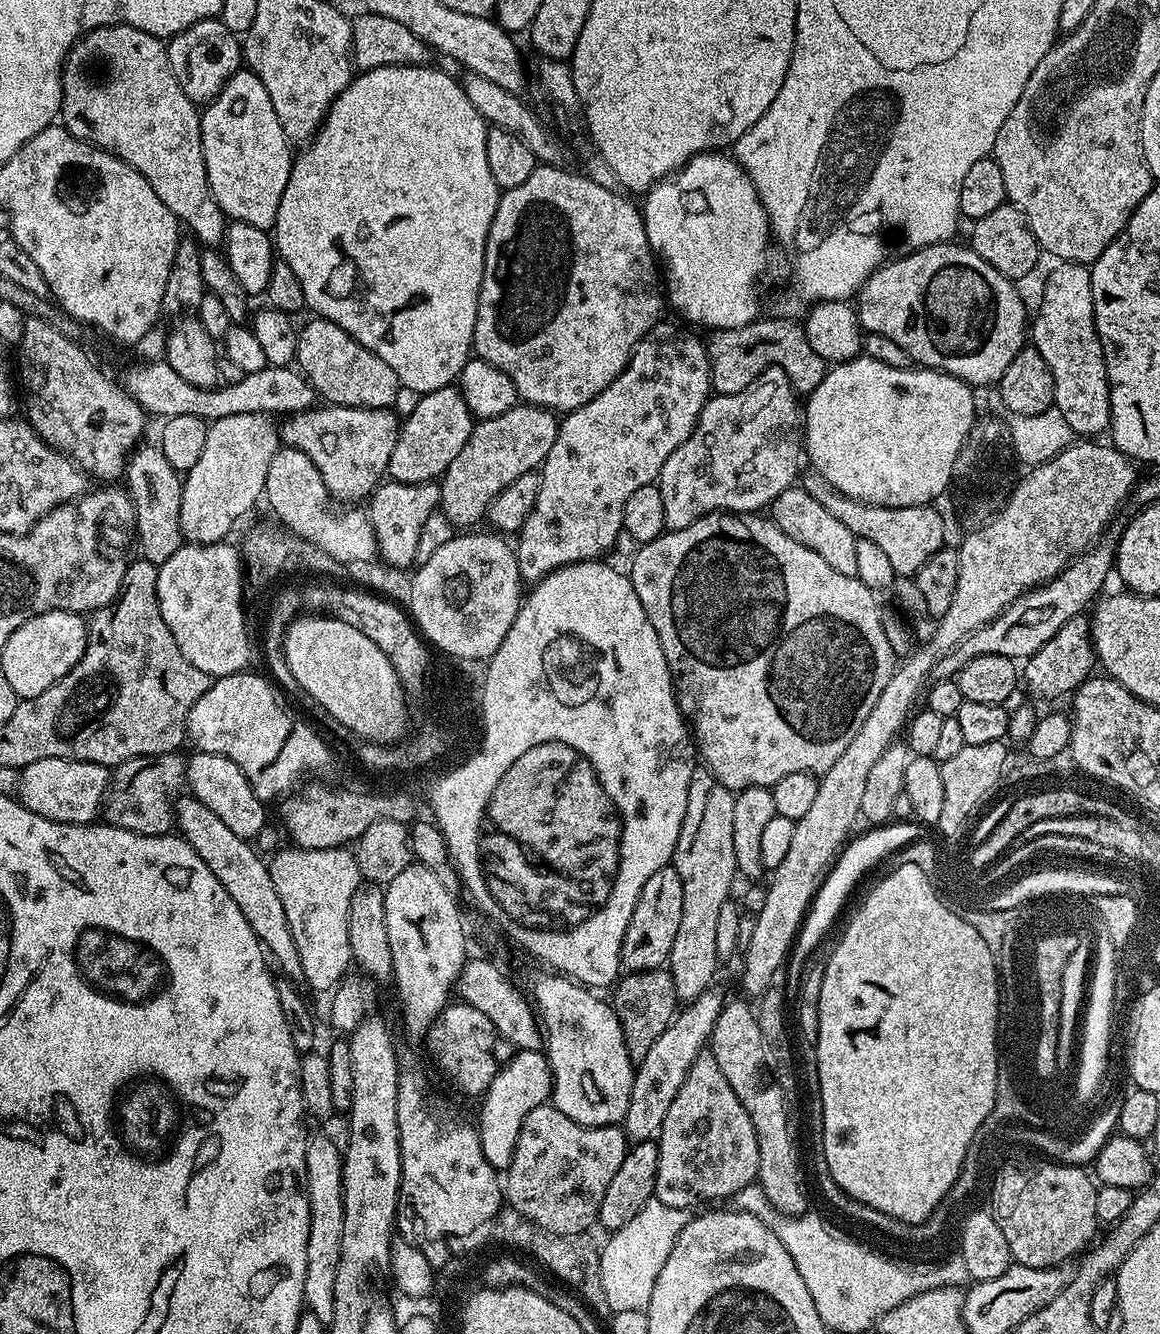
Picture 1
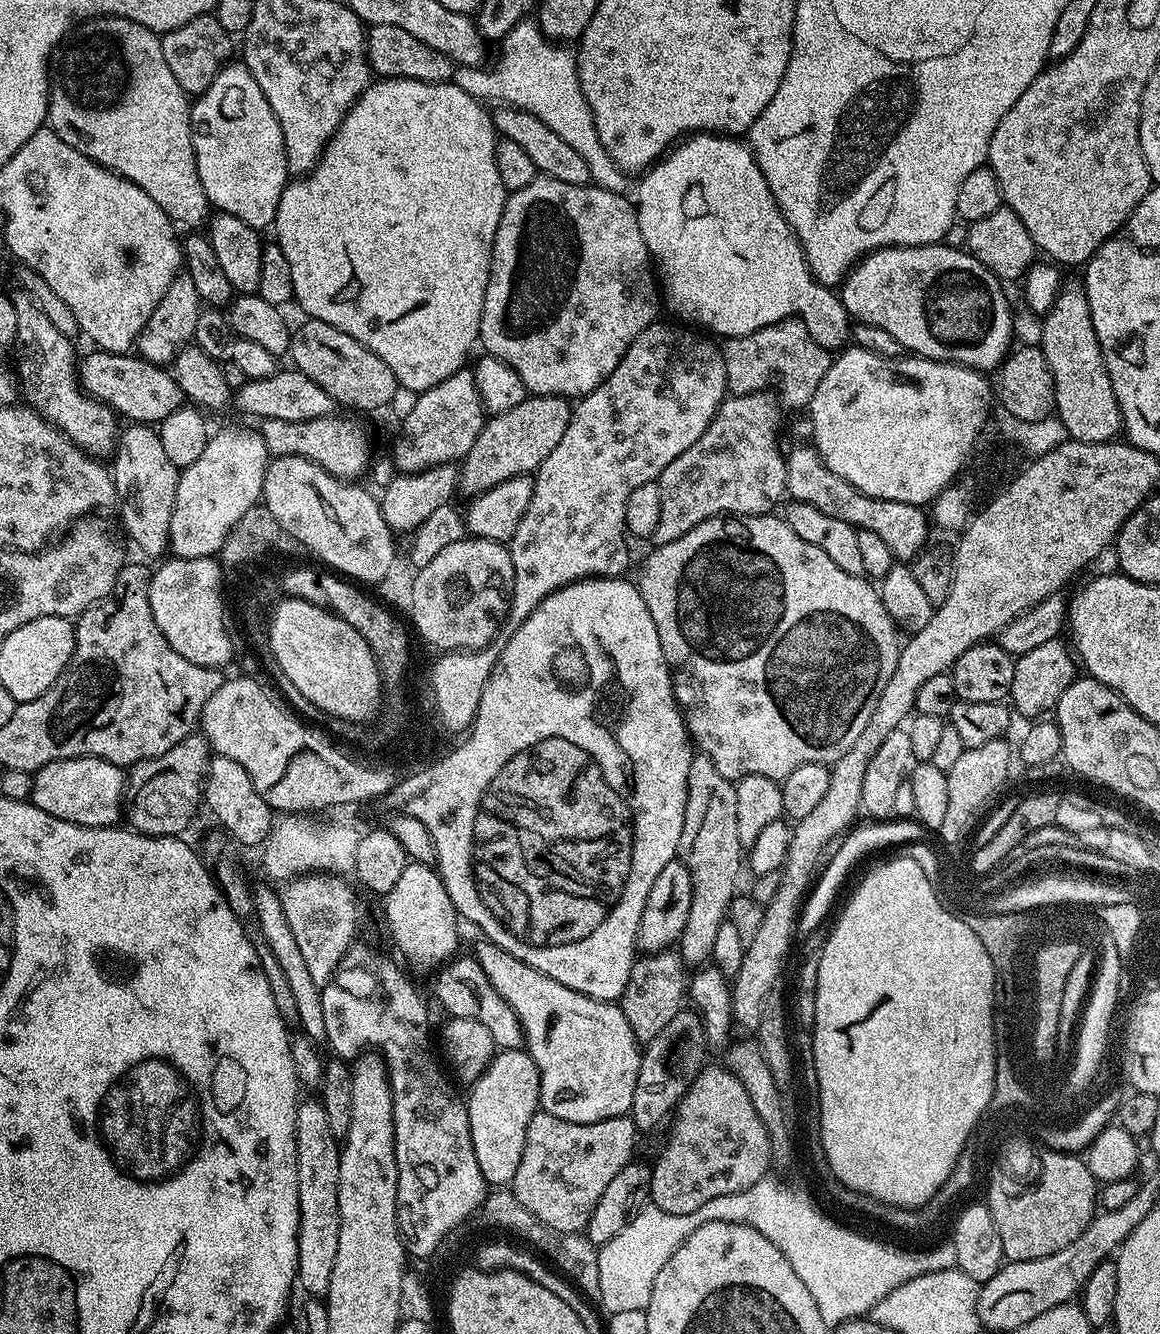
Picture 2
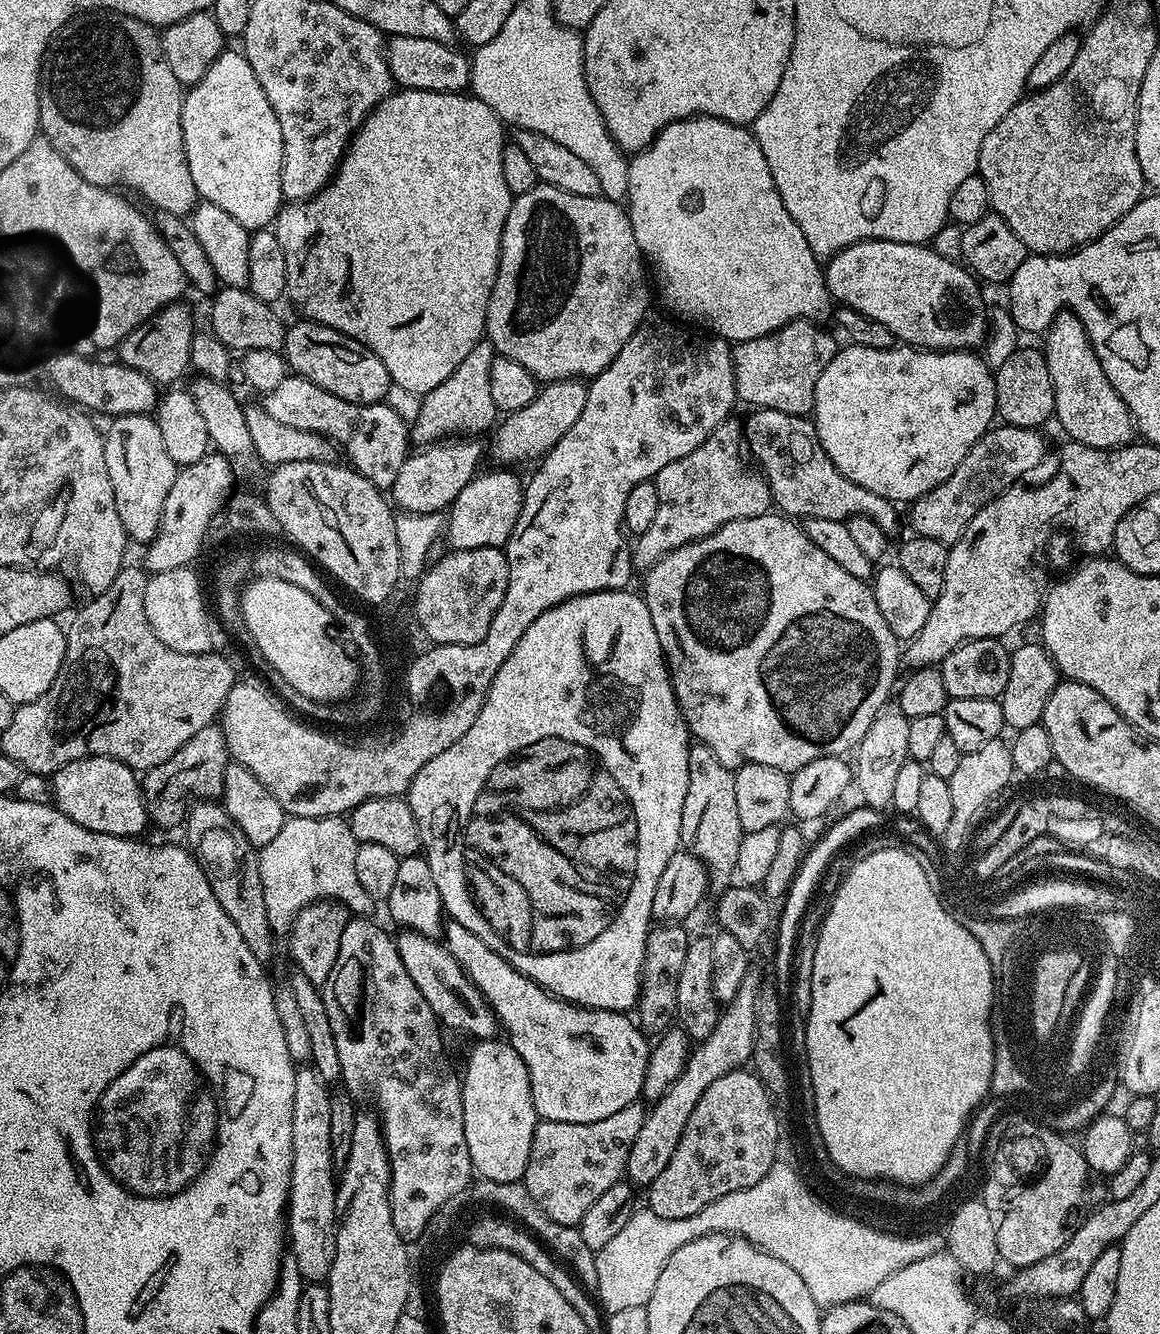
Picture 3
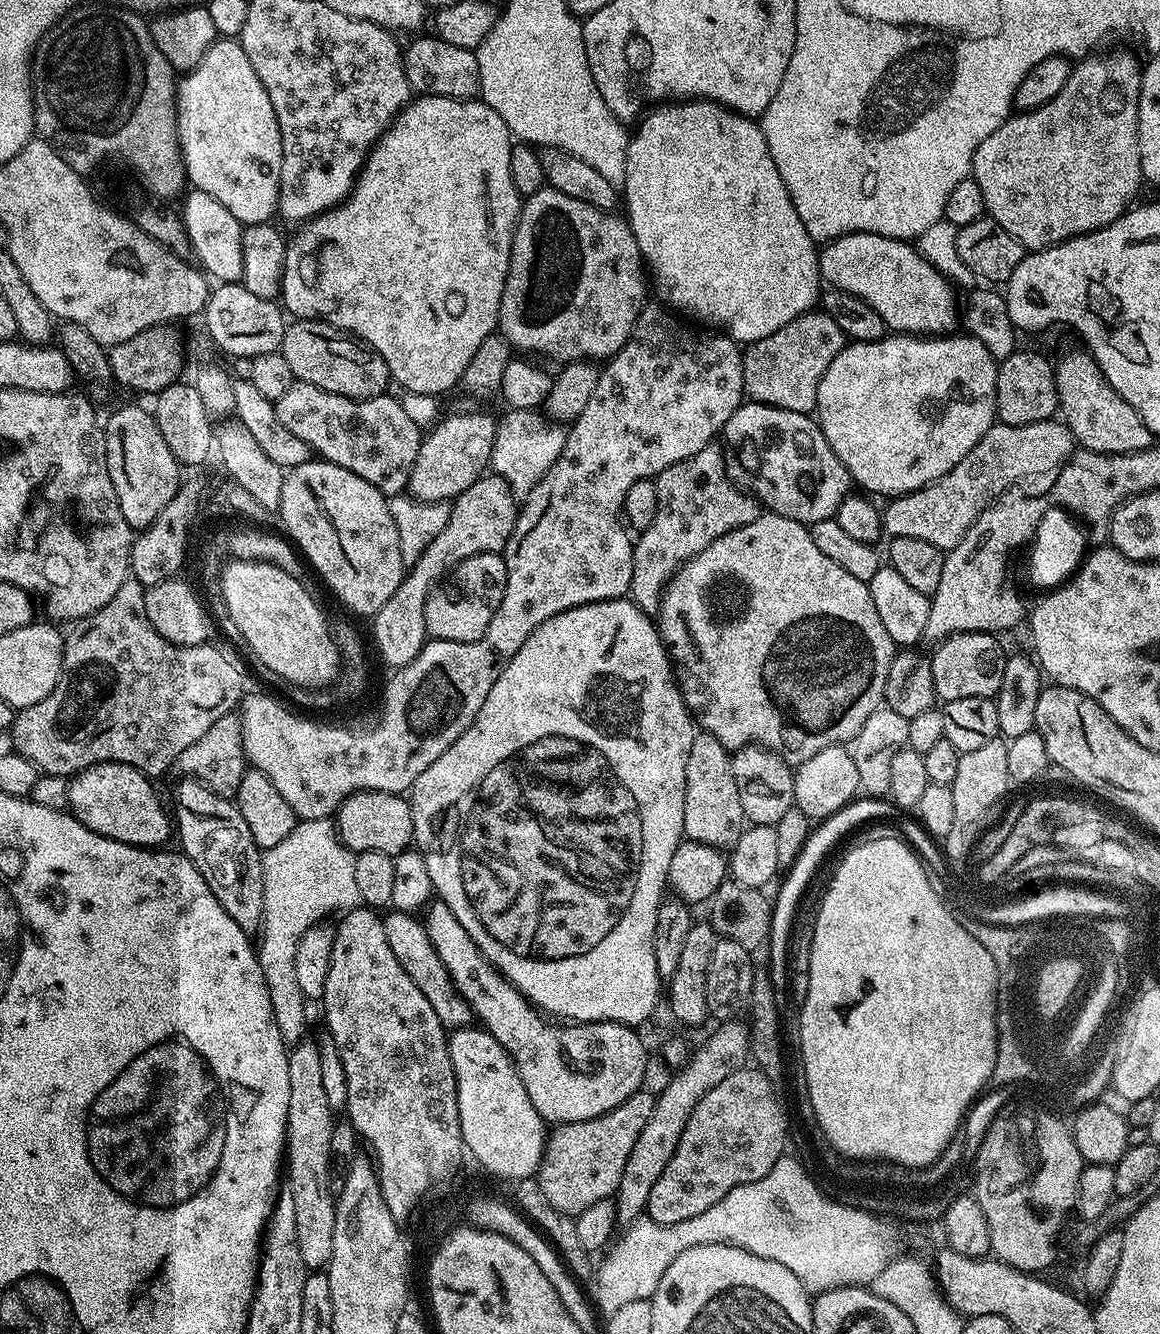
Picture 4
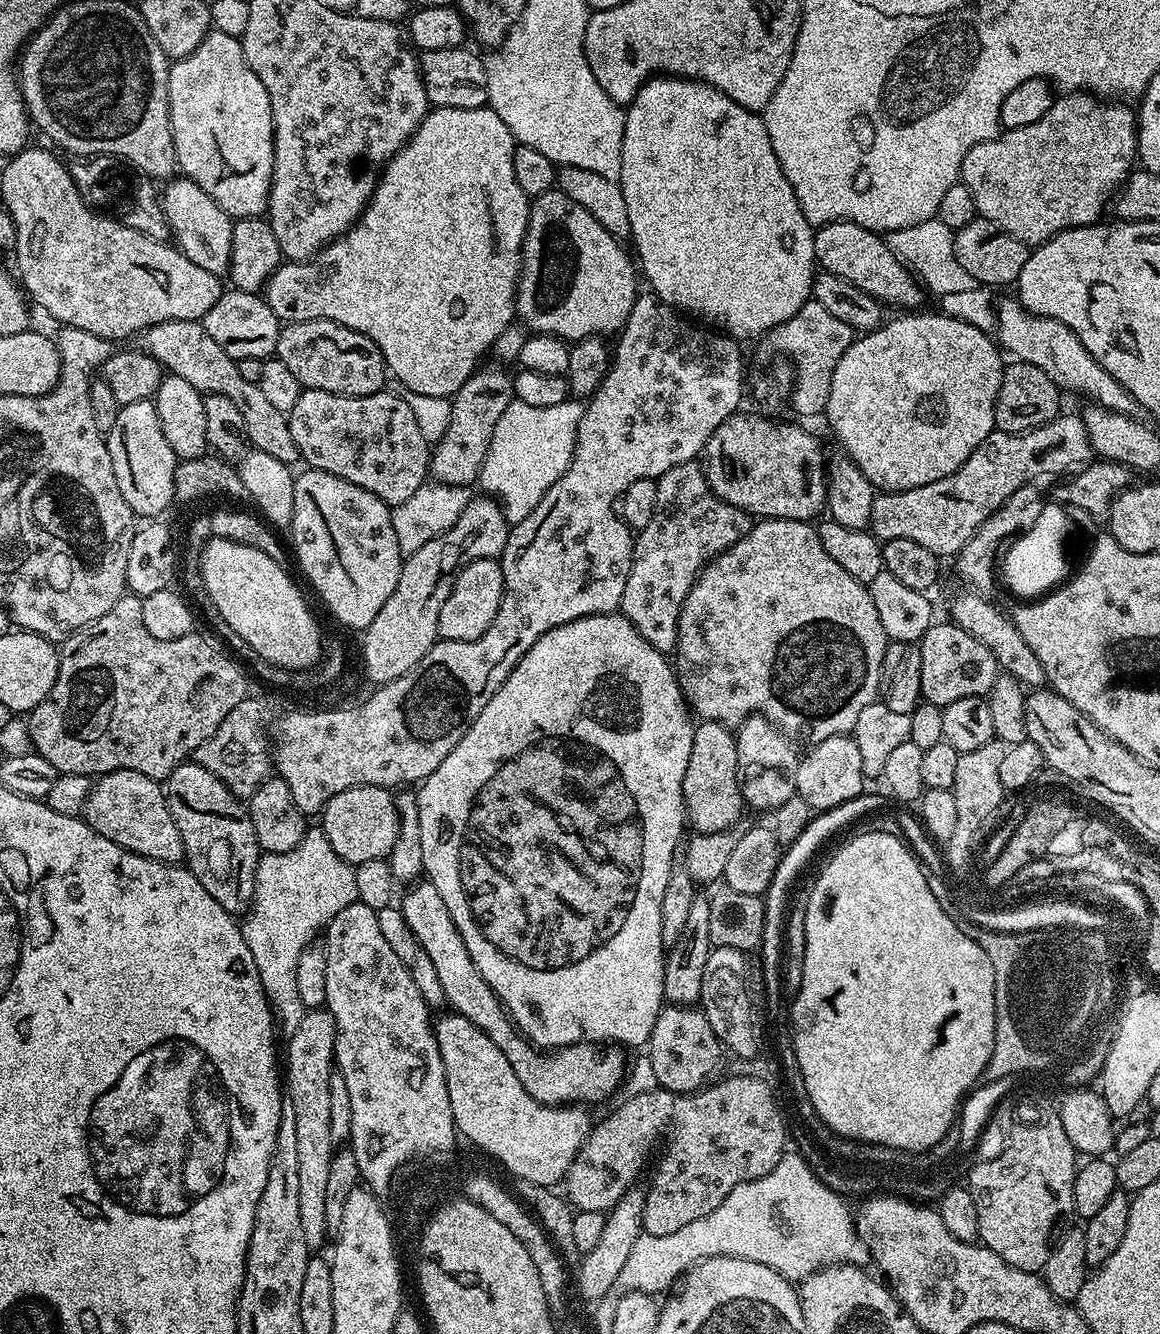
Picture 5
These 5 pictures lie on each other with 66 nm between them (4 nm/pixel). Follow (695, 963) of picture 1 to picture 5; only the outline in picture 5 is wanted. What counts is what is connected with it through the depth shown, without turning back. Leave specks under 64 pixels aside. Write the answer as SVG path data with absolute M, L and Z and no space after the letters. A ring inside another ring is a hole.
M700 720L692 730L690 762L686 762L686 778L682 778L682 794L686 809L686 820L693 829L702 834L718 834L727 828L735 828L741 823L740 815L746 812L746 805L738 786L738 750L733 729L727 724L713 720Z

